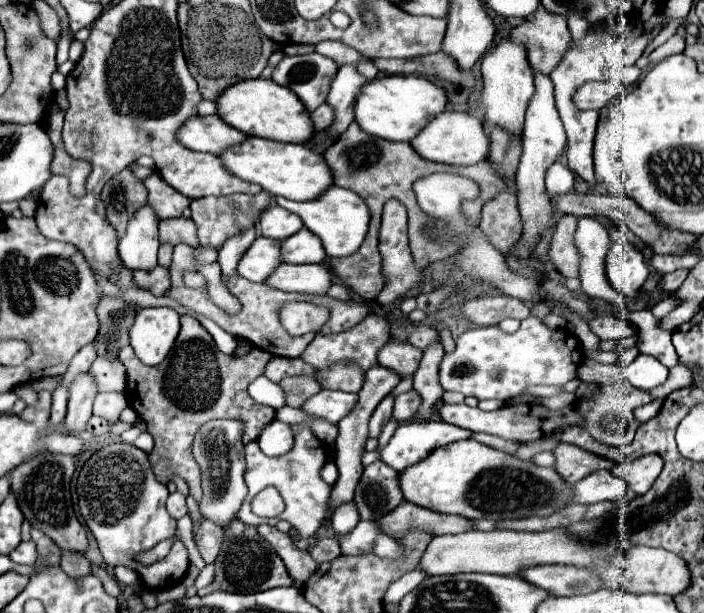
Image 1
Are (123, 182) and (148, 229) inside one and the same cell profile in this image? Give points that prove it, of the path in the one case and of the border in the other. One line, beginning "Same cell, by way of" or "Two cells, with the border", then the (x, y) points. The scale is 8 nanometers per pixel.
Two cells, with the border (119, 237), (125, 234), (129, 217), (147, 203)

